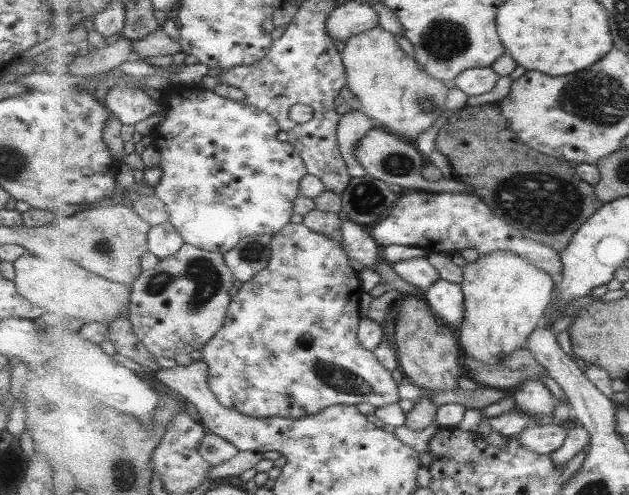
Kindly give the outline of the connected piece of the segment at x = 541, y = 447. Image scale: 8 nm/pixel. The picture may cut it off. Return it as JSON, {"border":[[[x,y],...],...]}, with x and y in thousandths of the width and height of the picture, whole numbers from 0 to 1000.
{"border":[[[843,855],[835,871],[822,877],[822,885],[836,905],[855,917],[876,921],[898,895],[903,875],[893,859]]]}

